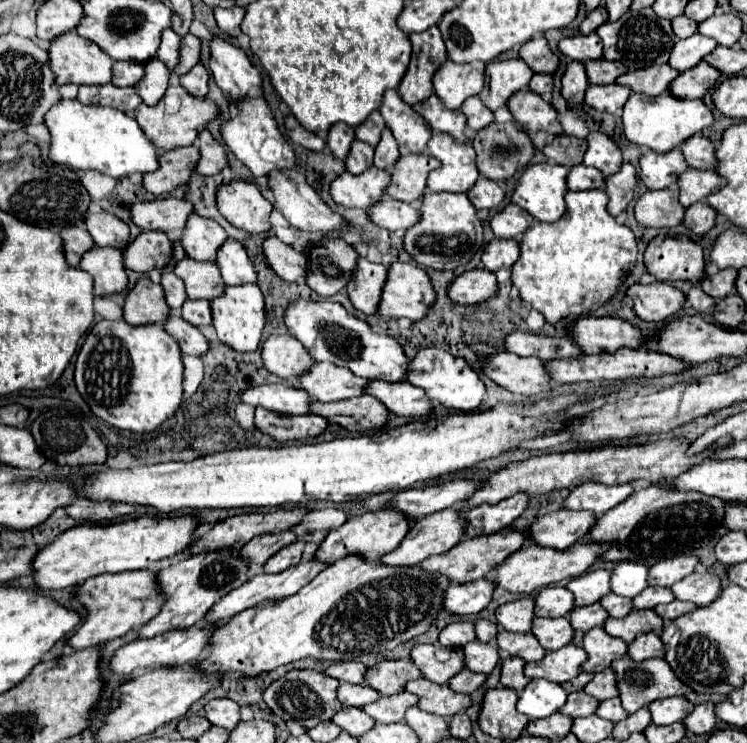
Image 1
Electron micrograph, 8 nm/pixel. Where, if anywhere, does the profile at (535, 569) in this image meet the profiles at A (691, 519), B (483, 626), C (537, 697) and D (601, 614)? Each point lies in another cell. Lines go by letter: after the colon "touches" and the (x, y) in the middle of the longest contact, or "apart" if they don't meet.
A: touches (599, 542)
B: apart
C: apart
D: apart

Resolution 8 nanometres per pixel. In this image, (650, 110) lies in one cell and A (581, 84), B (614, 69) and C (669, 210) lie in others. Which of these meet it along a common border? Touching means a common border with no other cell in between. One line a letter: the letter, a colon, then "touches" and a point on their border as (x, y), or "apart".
A: apart
B: apart
C: apart

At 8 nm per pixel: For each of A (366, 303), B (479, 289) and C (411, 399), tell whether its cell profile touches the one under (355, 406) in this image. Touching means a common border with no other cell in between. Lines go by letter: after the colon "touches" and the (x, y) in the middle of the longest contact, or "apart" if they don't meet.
A: apart
B: apart
C: touches (380, 401)

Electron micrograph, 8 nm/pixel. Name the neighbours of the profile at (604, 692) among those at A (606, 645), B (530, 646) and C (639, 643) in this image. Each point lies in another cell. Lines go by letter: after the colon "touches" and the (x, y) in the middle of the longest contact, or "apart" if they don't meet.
A: touches (602, 670)
B: apart
C: apart

